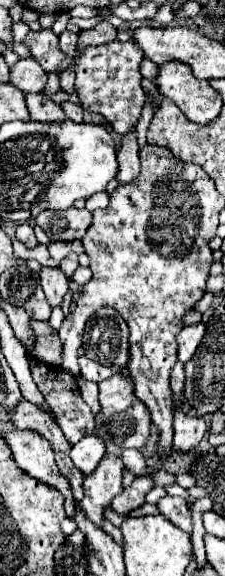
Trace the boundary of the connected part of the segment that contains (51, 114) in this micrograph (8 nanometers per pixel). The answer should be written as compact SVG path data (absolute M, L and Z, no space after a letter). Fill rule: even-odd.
M37 93L37 95L27 95L25 99L27 99L31 119L35 121L63 121L65 119L61 105L53 103L47 95Z

